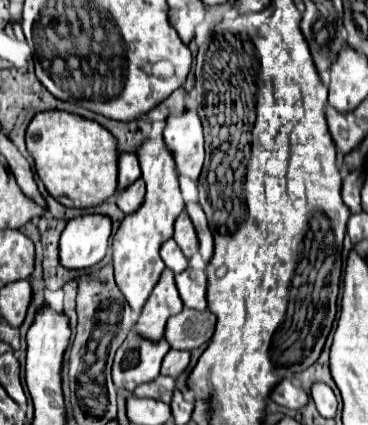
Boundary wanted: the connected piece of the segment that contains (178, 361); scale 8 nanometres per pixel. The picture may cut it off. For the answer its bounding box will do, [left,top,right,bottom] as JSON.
[162,349,190,377]

